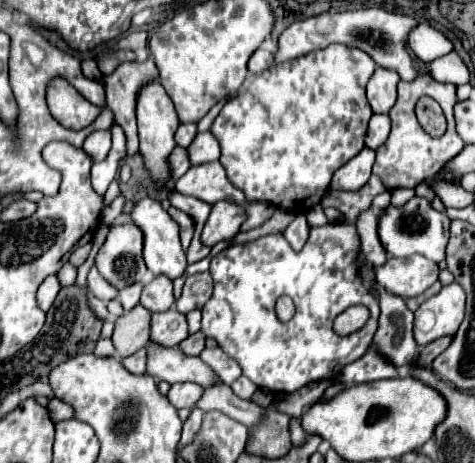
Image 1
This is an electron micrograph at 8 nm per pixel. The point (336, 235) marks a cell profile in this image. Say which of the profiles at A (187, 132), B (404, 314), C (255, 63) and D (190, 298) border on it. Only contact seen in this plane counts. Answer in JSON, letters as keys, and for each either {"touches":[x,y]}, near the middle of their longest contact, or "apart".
{"A":"apart","B":{"touches":[377,318]},"C":"apart","D":{"touches":[212,289]}}

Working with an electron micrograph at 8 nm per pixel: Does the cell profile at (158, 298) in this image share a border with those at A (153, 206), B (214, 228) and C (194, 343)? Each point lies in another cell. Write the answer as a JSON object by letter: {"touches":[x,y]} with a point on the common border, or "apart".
{"A":{"touches":[163,276]},"B":"apart","C":"apart"}

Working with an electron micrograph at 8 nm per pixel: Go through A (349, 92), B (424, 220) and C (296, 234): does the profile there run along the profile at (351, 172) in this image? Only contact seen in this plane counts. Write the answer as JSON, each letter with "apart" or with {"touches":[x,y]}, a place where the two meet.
{"A":{"touches":[342,165]},"B":"apart","C":"apart"}

